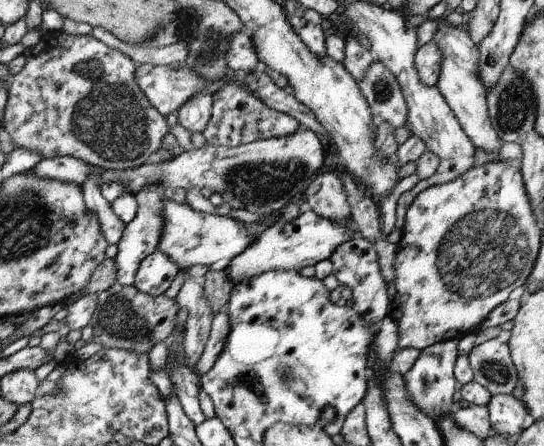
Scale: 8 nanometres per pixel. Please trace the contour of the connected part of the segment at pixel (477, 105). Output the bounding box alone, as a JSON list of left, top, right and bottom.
[433,20,503,154]

